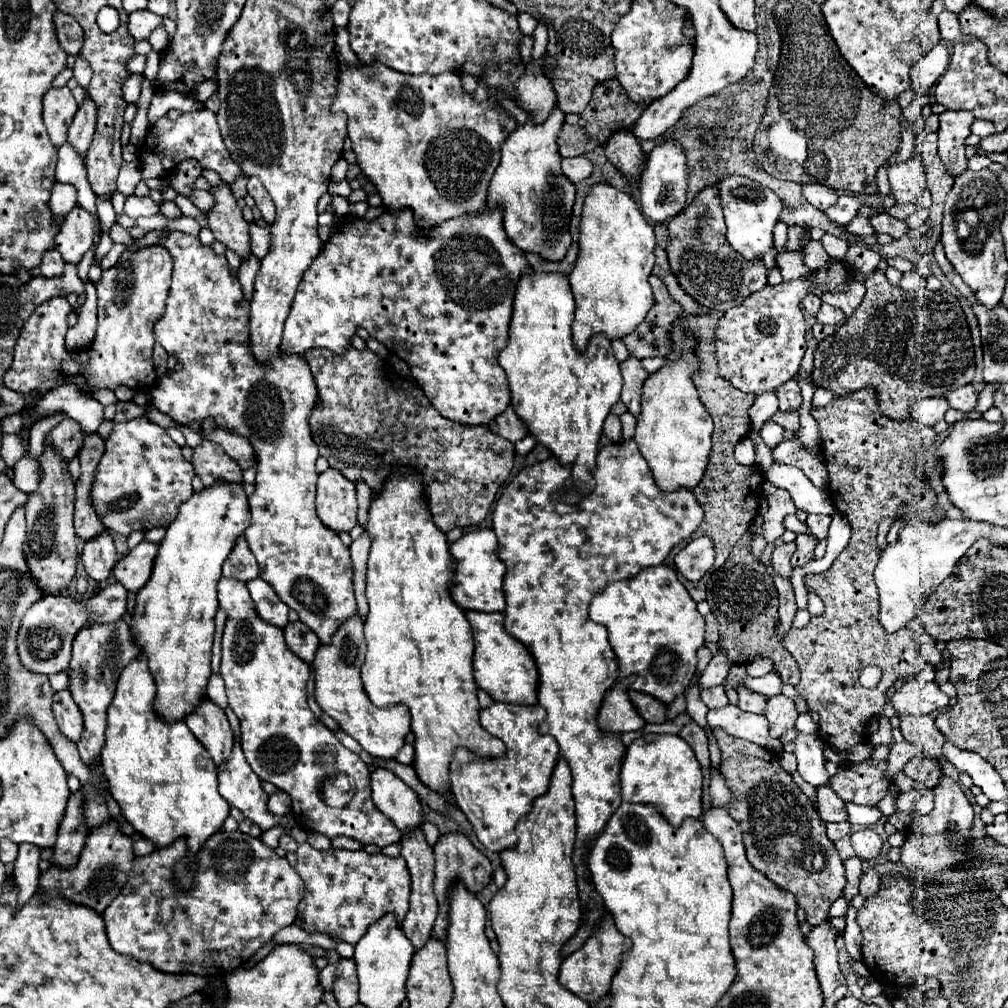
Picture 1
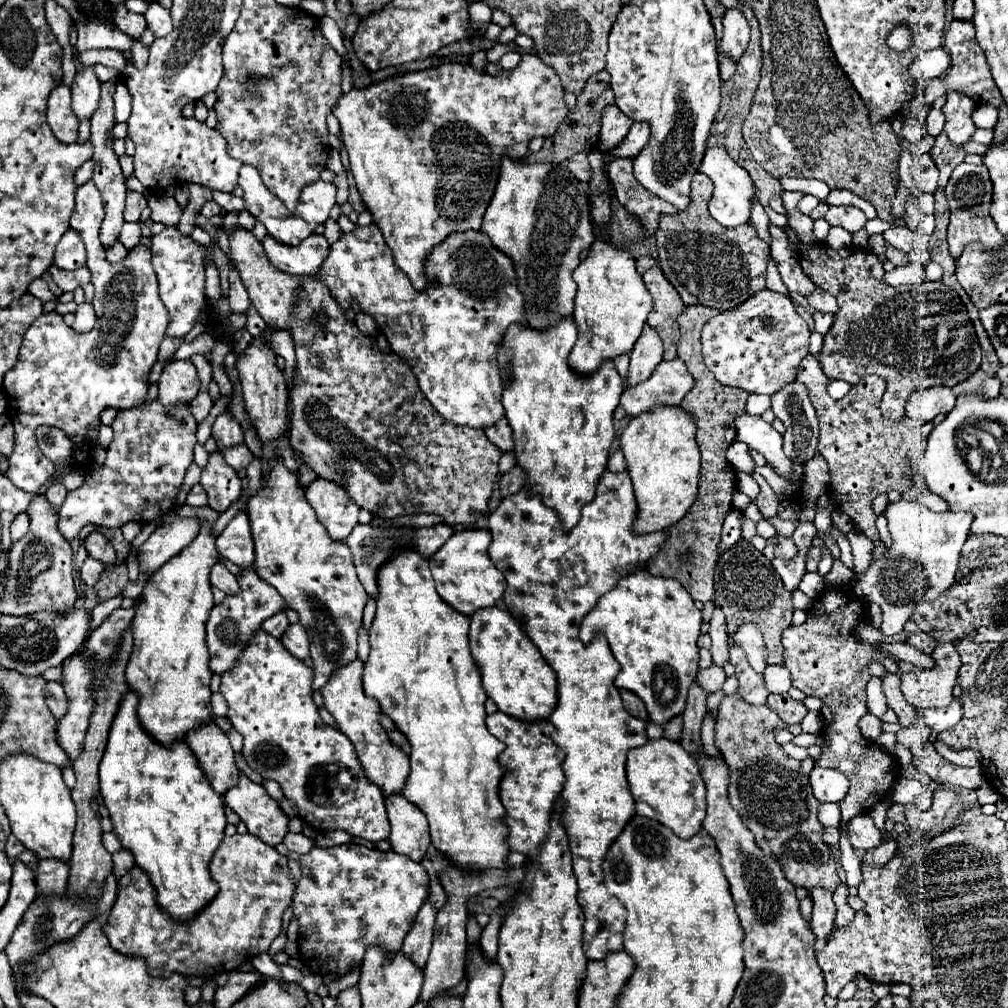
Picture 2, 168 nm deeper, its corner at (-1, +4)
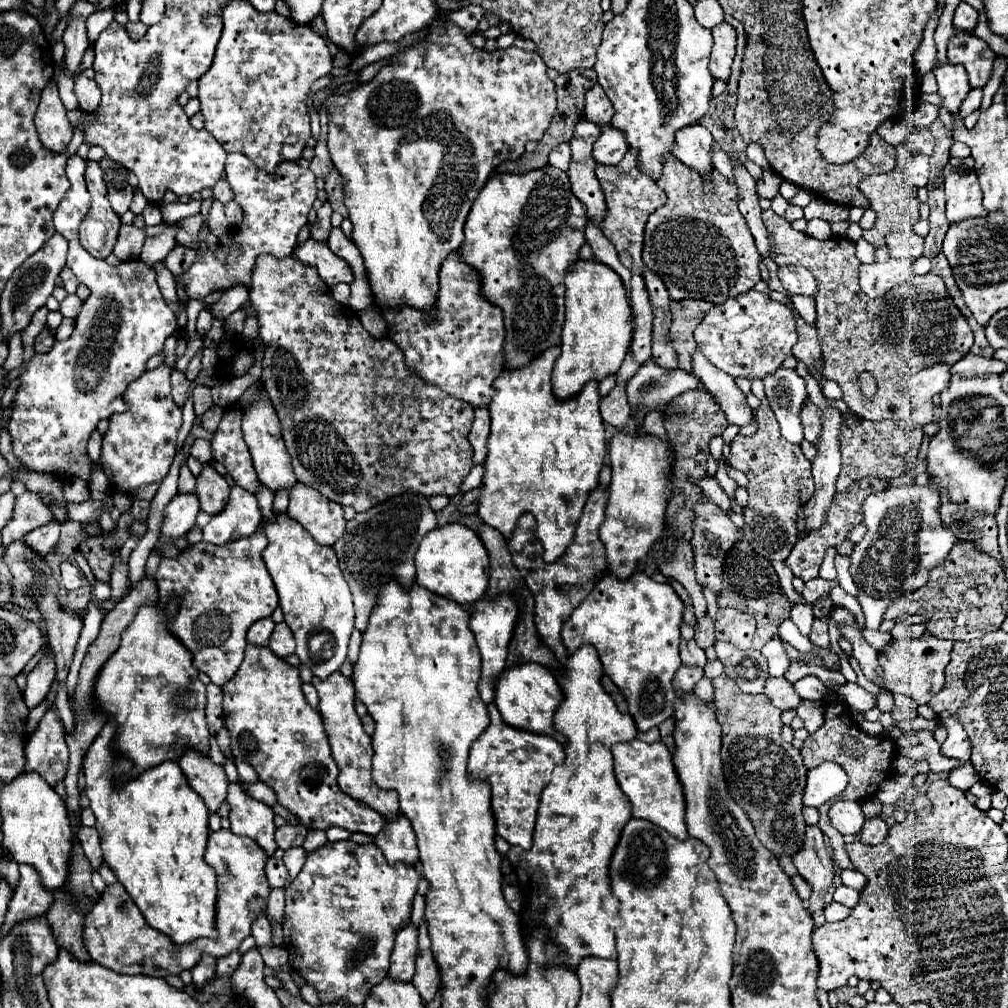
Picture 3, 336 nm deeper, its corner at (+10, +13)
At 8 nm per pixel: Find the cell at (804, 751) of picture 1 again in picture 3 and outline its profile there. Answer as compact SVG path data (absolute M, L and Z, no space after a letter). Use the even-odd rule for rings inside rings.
M822 763L808 771L808 781L804 789L804 805L808 807L820 807L822 803L836 797L840 791L844 791L848 783L848 777L844 769L836 763Z

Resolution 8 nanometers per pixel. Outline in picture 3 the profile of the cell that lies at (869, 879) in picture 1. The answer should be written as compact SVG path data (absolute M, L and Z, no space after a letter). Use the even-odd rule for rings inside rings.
M872 817L864 823L864 827L860 831L860 841L864 845L878 845L886 839L886 835L888 835L886 823L880 817Z

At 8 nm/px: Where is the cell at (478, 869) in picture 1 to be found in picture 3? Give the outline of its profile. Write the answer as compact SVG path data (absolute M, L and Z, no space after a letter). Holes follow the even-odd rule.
M422 921L420 925L420 939L418 939L418 959L416 959L416 975L412 979L414 987L422 995L422 999L428 1003L440 985L440 969L436 965L434 953L430 949L430 935L428 935L428 925Z

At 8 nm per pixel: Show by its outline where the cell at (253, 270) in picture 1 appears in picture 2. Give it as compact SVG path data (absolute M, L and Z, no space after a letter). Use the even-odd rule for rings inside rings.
M253 306L247 310L247 326L245 328L249 330L251 336L259 336L259 332L263 332L263 328L267 328L267 324L263 322L263 318L259 316L259 312Z

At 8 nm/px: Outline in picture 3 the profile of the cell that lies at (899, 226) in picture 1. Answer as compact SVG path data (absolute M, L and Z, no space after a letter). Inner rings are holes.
M902 231L902 233L888 233L886 235L886 247L890 257L920 257L922 255L922 243L924 239L916 235L914 231Z

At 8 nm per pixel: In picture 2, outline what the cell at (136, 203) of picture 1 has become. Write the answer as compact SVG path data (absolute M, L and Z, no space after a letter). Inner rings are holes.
M127 190L127 202L125 202L125 220L127 222L139 222L143 208L147 206L147 200L143 194Z

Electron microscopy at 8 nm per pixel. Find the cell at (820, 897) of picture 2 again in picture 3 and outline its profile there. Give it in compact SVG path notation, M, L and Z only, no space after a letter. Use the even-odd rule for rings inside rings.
M808 825L804 847L792 857L798 873L812 887L812 895L808 901L808 911L816 913L824 909L824 895L834 879L834 869L830 855L824 845L824 833L818 825Z

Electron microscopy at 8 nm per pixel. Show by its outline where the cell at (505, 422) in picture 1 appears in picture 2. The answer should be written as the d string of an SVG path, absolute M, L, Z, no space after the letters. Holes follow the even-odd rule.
M499 420L495 424L497 430L485 430L487 438L491 440L491 444L495 444L501 452L511 452L513 450L513 438L511 438L511 428L507 424L507 420Z

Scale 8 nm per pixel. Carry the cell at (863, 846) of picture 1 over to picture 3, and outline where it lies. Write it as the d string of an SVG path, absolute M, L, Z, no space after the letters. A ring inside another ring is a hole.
M838 801L830 807L830 821L842 835L858 835L866 817L862 807L852 801Z

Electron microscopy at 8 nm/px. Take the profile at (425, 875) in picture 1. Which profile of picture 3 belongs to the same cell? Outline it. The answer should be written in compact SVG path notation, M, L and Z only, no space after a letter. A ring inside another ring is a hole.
M410 923L396 935L388 975L400 981L412 981L416 955L418 955L418 929L414 923Z

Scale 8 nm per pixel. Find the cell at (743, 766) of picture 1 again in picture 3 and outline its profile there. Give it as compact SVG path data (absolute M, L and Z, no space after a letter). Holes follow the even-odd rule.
M728 675L712 679L716 719L722 727L722 771L732 799L746 811L758 839L776 857L794 855L804 845L806 821L802 817L802 795L806 765L798 749L780 737L780 709L766 695L740 693ZM776 821L776 837L774 837Z

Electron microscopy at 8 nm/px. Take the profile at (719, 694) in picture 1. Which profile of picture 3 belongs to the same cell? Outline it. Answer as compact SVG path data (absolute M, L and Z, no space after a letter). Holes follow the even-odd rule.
M682 641L680 643L680 659L688 667L706 667L706 663L708 663L704 649L700 649L696 645L696 641L688 641L688 643Z

